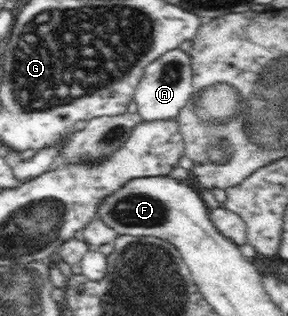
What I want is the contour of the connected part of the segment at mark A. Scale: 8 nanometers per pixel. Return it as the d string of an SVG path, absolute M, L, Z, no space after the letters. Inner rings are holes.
M174 49L145 67L144 75L133 95L142 120L157 121L177 117L180 109L186 107L186 103L192 102L198 95L193 84L193 72L192 55L184 53L182 49Z

